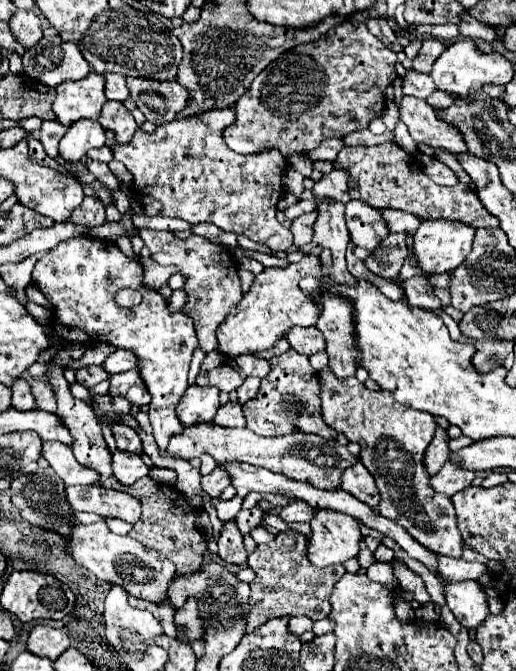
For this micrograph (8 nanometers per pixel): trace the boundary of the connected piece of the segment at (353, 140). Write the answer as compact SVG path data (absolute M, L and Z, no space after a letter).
M368 129L353 131L346 135L342 140L346 146L374 146L386 141L392 141L394 131L386 130L382 135L374 135Z

